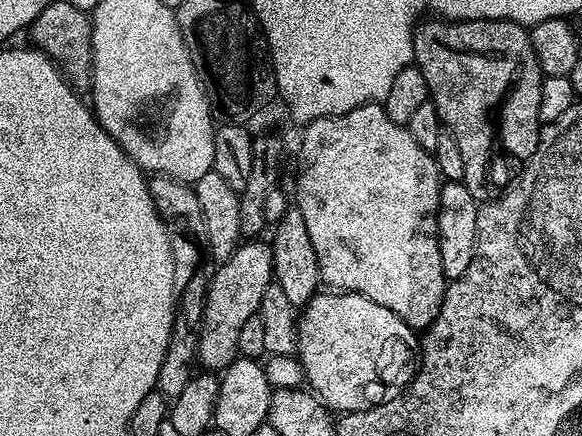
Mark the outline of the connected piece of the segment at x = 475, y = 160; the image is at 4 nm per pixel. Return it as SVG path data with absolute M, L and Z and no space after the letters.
M486 18L466 22L421 20L413 31L413 62L427 80L442 127L451 131L459 152L463 152L466 188L473 198L484 199L497 119L522 104L535 108L541 96L543 75L529 30L518 22Z

